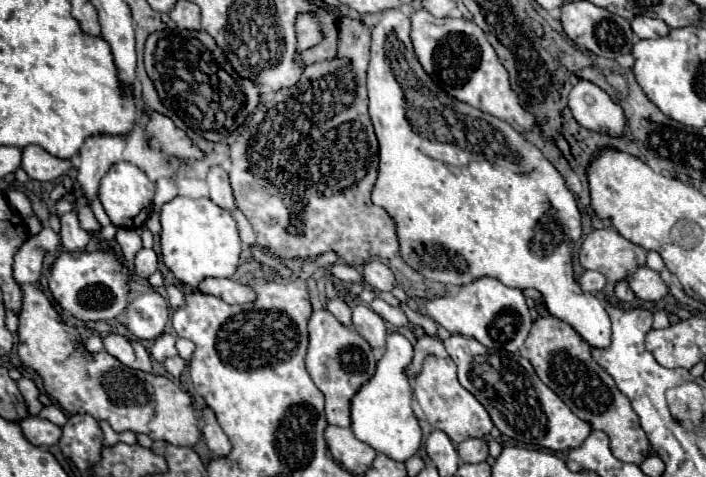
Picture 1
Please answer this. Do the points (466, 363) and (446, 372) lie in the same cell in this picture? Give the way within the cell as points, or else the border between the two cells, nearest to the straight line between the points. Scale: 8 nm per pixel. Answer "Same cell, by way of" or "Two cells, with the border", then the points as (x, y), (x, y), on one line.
Two cells, with the border (445, 355), (448, 355), (455, 362), (458, 369), (459, 383), (485, 407), (493, 420), (494, 426)

